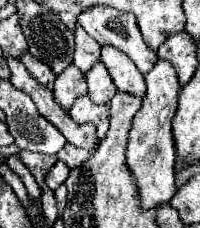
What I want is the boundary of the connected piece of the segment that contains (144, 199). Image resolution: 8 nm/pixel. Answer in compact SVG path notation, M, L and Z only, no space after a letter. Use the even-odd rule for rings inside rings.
M157 60L155 68L145 74L147 82L147 96L143 100L141 110L133 118L133 128L129 132L129 144L127 144L127 168L131 176L135 178L137 190L139 190L139 202L141 208L157 208L159 204L165 204L173 198L177 192L175 186L175 144L171 136L171 118L177 110L177 74L173 66L165 60Z

